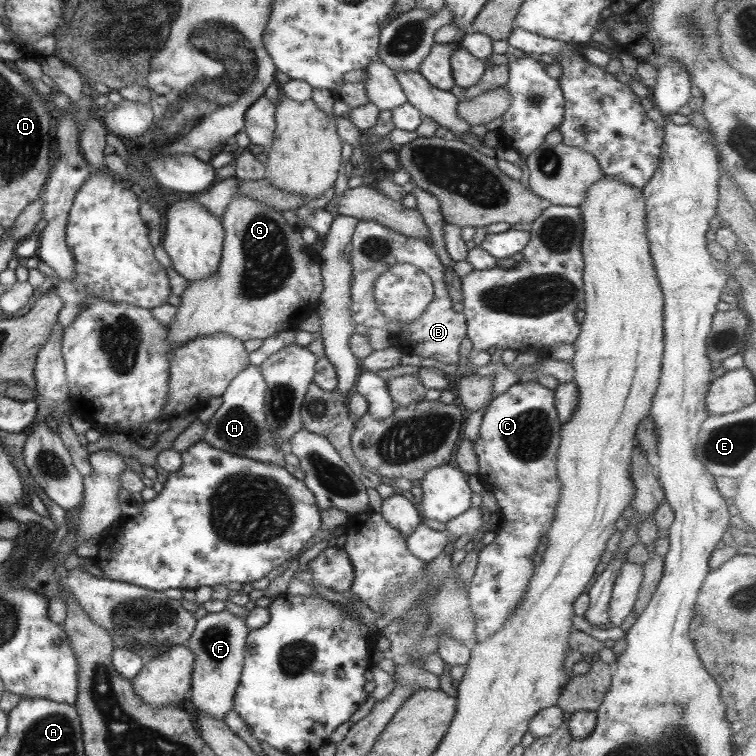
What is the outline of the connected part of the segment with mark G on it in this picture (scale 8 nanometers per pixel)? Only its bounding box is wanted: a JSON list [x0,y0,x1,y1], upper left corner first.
[167,195,323,361]

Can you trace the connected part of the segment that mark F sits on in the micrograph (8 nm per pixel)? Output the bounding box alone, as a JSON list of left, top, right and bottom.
[186,609,248,721]

